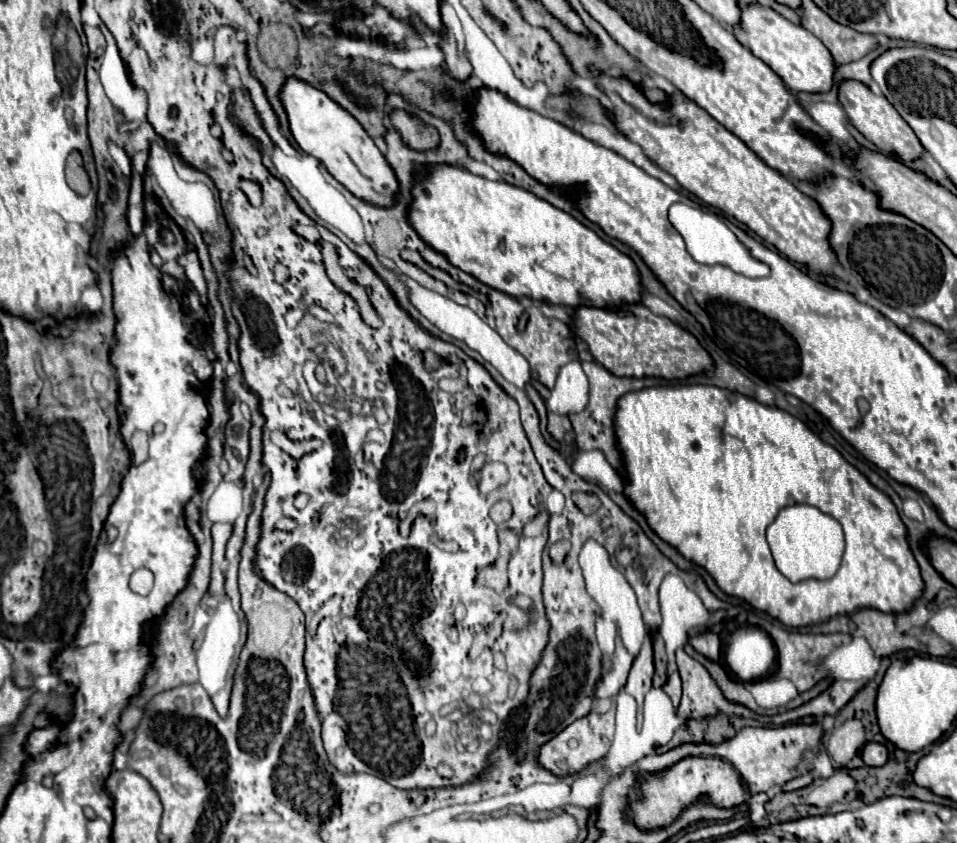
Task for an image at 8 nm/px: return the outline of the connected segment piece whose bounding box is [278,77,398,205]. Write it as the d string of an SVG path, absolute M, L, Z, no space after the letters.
M288 77L278 97L288 115L290 131L304 153L320 159L328 173L336 181L340 181L352 195L374 205L394 203L394 193L398 189L394 171L388 167L384 155L374 145L370 135L342 105L338 105L324 91L298 77Z

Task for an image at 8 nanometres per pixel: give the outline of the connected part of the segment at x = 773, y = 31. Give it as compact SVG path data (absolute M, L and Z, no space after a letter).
M738 3L740 5L740 23L732 27L734 37L748 47L758 59L762 59L790 91L828 91L832 87L834 61L828 49L822 45L818 37L806 31L802 25L796 25L784 19L774 9L760 3Z

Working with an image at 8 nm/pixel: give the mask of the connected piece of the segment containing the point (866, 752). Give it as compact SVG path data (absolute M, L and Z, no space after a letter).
M866 743L862 749L862 759L870 767L882 767L888 759L888 751L880 743Z

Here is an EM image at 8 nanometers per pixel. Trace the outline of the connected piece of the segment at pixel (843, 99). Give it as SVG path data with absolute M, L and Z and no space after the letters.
M848 79L842 81L838 87L838 101L844 107L850 123L868 139L872 141L880 151L884 153L896 153L902 161L912 161L922 155L922 145L910 125L898 115L898 111L888 103L884 95L876 95L868 85Z

